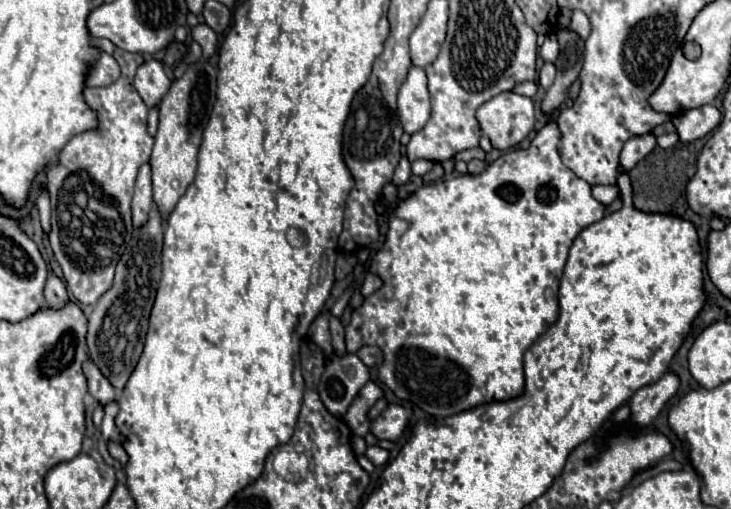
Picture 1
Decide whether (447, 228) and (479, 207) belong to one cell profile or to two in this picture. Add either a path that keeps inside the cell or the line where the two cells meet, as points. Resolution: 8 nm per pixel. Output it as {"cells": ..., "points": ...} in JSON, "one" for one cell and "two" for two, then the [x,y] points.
{"cells":"one","points":[[456,210]]}

